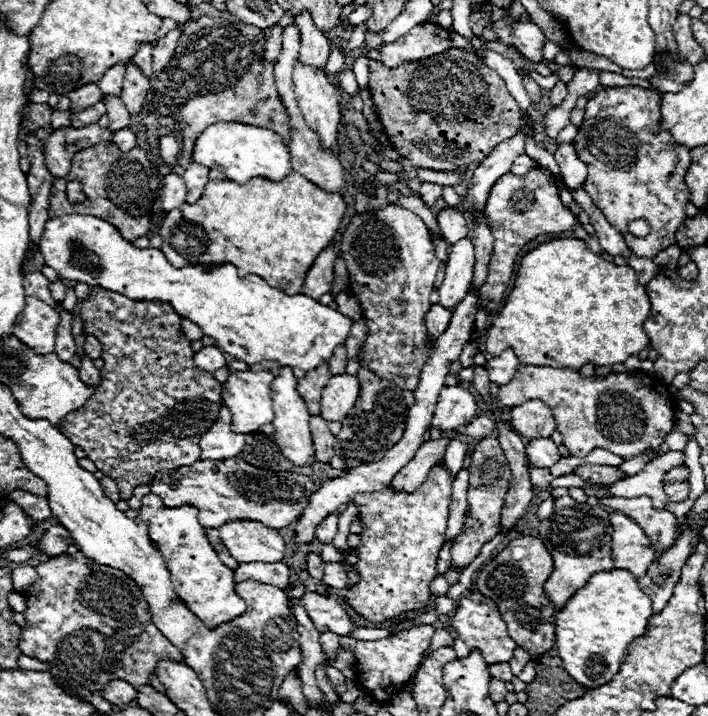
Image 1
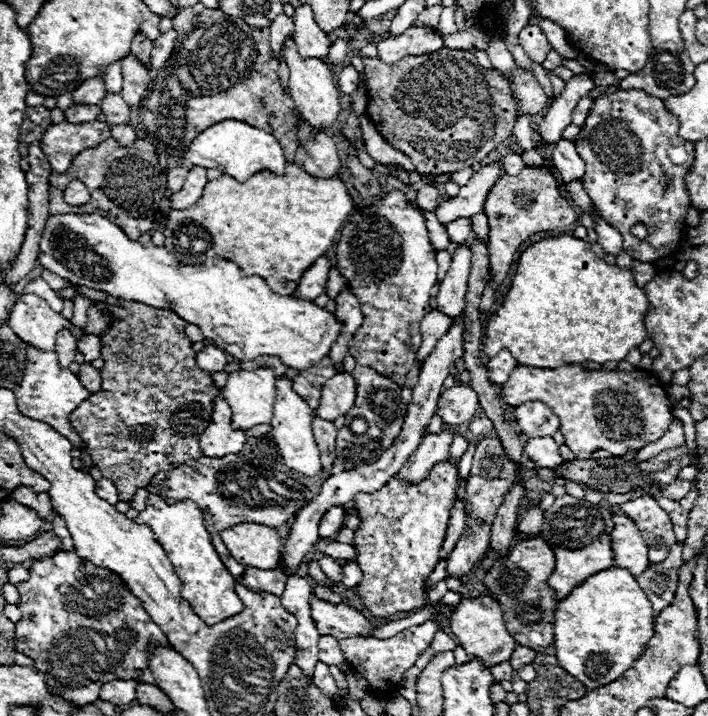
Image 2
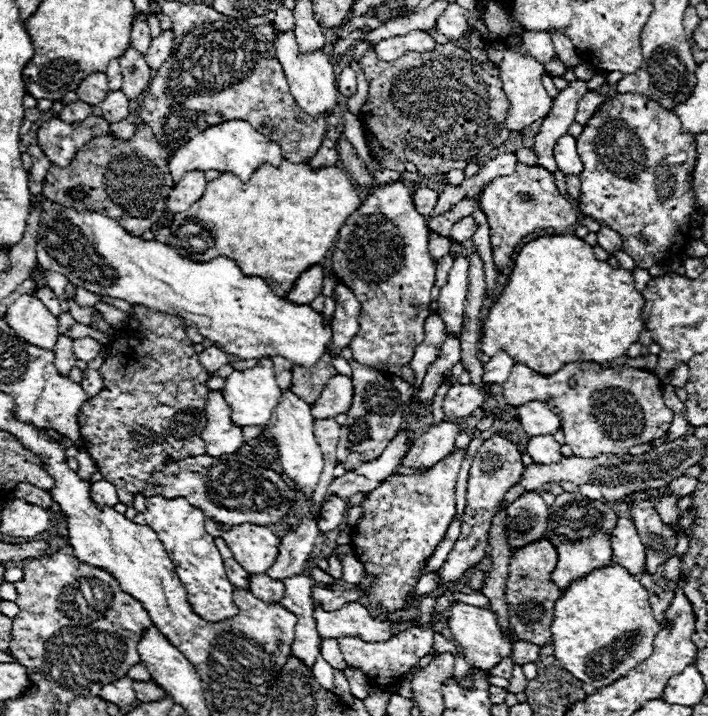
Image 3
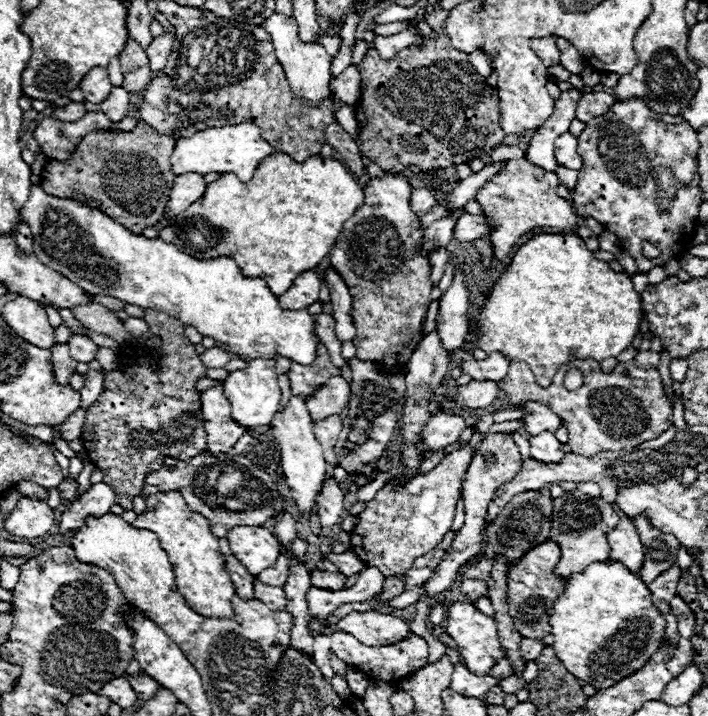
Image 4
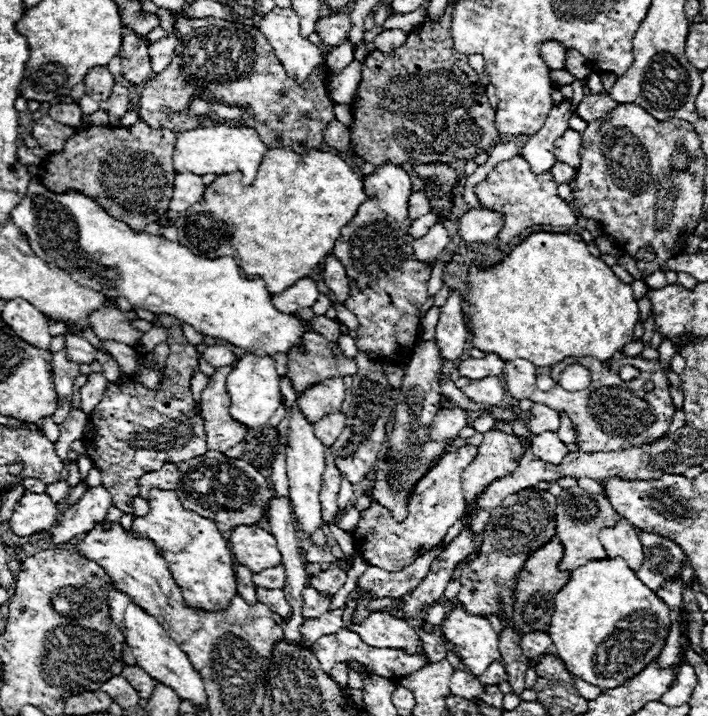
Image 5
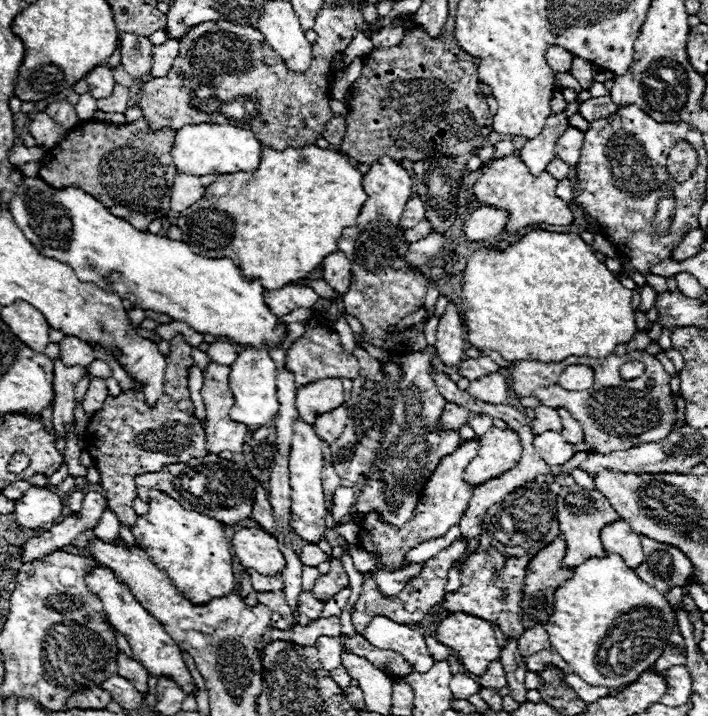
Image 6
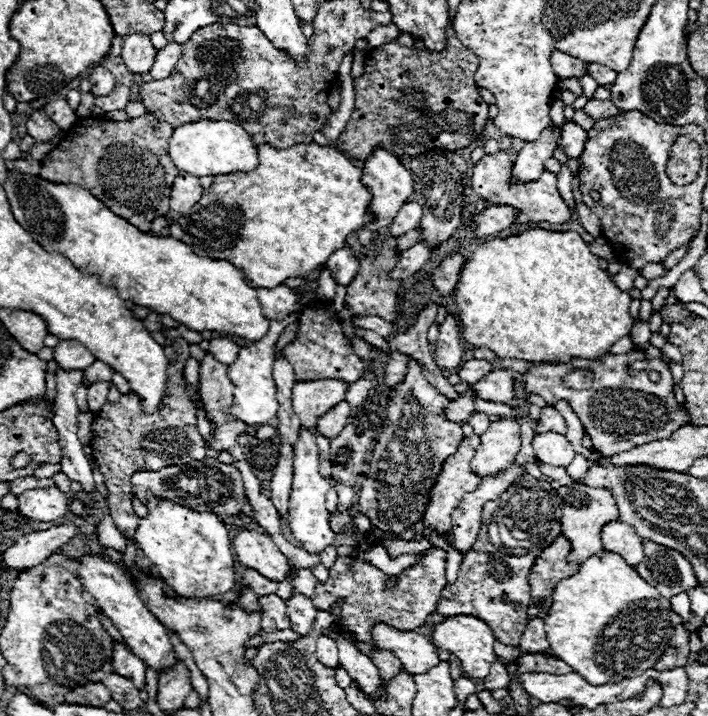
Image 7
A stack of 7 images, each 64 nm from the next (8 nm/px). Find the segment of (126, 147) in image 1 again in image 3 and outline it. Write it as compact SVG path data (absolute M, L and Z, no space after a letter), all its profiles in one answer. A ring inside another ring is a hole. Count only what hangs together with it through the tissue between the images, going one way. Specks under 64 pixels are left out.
M120 122L120 124L112 126L112 136L120 138L120 140L130 140L134 136L134 132L136 132L136 126L130 122Z

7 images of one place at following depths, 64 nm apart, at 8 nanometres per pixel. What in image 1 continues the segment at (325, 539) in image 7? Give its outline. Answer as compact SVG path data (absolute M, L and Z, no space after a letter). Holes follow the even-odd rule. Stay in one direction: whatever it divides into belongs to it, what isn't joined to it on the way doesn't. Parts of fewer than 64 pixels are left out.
M282 368L280 374L274 378L274 384L270 384L270 396L274 398L274 440L280 446L282 454L298 464L298 466L308 466L314 462L314 446L312 446L312 434L308 428L310 412L302 400L302 396L296 390L296 376L292 368Z

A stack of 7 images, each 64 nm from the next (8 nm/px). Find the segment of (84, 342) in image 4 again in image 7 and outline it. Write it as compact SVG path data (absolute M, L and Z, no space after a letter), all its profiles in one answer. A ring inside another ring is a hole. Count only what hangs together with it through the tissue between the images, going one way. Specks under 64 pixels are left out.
M62 340L54 348L54 362L66 370L86 370L94 360L92 352L78 340Z

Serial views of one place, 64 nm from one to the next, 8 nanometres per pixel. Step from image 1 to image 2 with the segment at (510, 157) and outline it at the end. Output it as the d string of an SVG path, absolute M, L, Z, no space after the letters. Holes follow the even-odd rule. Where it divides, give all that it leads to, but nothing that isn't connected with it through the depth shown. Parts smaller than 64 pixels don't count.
M488 162L486 166L478 168L472 178L466 182L466 186L460 188L458 198L446 200L440 208L436 208L436 216L442 224L448 224L460 216L474 216L482 212L486 194L494 186L496 178L502 176L500 162Z

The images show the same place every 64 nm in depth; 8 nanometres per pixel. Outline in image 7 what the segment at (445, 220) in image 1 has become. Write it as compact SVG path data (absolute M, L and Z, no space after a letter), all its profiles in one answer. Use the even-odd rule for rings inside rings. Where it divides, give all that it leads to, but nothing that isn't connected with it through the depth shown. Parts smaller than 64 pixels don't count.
M488 206L476 216L474 234L476 234L476 238L494 236L494 234L502 232L504 228L510 228L514 224L516 216L518 216L518 212L512 210L510 206Z

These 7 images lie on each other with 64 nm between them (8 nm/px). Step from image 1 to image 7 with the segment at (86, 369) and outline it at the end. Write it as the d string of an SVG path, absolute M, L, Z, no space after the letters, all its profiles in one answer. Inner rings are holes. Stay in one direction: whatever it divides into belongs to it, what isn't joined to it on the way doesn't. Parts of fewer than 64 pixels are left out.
M94 382L88 386L88 412L96 412L106 402L110 382Z

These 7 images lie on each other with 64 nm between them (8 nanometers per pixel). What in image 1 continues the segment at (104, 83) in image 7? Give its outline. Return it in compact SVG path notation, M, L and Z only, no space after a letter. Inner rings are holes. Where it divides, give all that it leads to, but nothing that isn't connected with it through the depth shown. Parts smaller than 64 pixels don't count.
M90 84L90 86L82 86L70 94L66 94L70 98L70 110L72 112L78 112L78 110L86 110L86 106L92 106L96 104L98 100L102 100L102 92L98 88L98 84Z

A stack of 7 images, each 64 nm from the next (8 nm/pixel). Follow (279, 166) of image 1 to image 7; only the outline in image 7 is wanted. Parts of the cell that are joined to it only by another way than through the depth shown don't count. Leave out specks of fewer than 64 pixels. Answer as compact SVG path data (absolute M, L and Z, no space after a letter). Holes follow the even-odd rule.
M202 120L182 124L174 130L170 138L170 158L180 172L188 172L192 176L218 176L232 172L250 172L258 166L256 144L250 134L234 122L218 122L218 120Z

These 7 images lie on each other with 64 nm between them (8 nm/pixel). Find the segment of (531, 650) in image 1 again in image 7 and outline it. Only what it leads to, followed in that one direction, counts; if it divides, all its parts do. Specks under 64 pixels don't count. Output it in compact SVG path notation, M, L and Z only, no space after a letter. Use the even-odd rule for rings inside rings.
M558 536L542 554L536 558L528 582L530 582L530 606L528 620L536 616L546 616L552 606L552 592L556 584L572 574L576 574L578 564L570 564L566 558L570 554L570 542L564 536Z

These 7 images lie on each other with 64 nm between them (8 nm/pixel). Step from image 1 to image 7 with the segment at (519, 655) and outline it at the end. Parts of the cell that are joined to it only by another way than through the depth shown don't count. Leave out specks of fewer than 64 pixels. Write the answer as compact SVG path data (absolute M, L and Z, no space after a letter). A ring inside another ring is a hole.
M534 618L528 622L520 644L518 644L518 652L520 654L530 654L530 652L544 652L548 650L548 640L546 640L546 632L544 632L544 620L542 618Z

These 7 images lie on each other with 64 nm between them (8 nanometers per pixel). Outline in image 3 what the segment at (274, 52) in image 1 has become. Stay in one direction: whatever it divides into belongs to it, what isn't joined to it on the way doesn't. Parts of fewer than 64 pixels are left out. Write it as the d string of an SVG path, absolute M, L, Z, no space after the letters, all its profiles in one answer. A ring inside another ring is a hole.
M280 2L280 8L276 12L276 18L274 18L274 34L280 34L282 30L292 30L294 28L294 16L290 10L284 8L284 4Z

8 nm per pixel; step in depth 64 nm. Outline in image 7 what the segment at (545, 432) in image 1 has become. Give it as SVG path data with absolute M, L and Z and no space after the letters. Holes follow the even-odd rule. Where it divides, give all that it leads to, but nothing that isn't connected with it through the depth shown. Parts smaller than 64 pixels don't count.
M544 406L540 418L534 424L534 432L536 434L542 434L542 432L558 432L558 434L564 434L566 432L566 422L564 422L564 418L560 416L560 412L556 408Z

